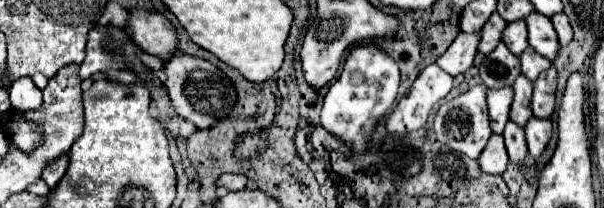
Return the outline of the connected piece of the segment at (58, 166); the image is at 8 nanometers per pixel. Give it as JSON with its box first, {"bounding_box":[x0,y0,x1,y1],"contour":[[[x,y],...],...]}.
{"bounding_box":[42,154,68,190],"contour":[[[64,154],[64,156],[56,158],[52,164],[48,164],[48,166],[46,166],[46,170],[42,172],[44,182],[54,190],[54,188],[58,186],[60,178],[66,174],[66,168],[68,168],[68,156]]]}

